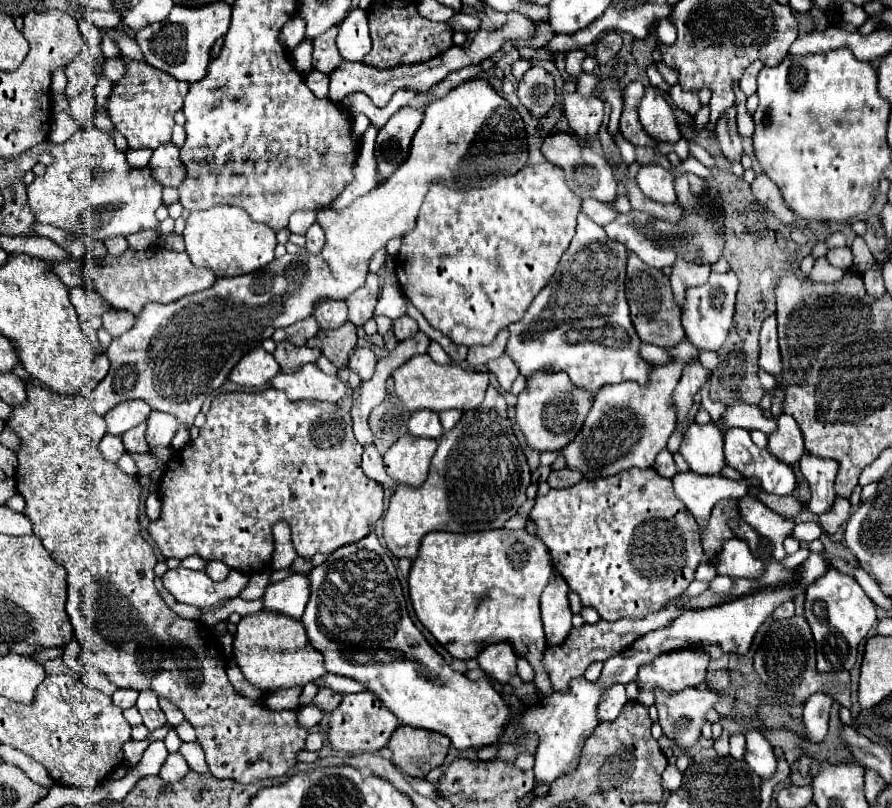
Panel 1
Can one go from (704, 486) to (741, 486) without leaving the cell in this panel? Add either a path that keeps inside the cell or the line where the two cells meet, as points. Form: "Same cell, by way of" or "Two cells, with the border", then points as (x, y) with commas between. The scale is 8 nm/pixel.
Same cell, by way of (721, 488)

